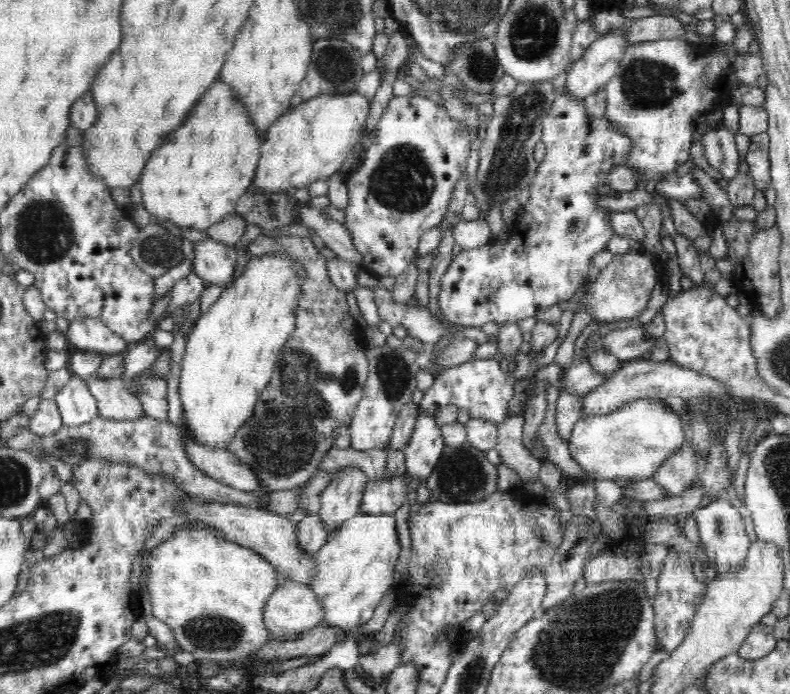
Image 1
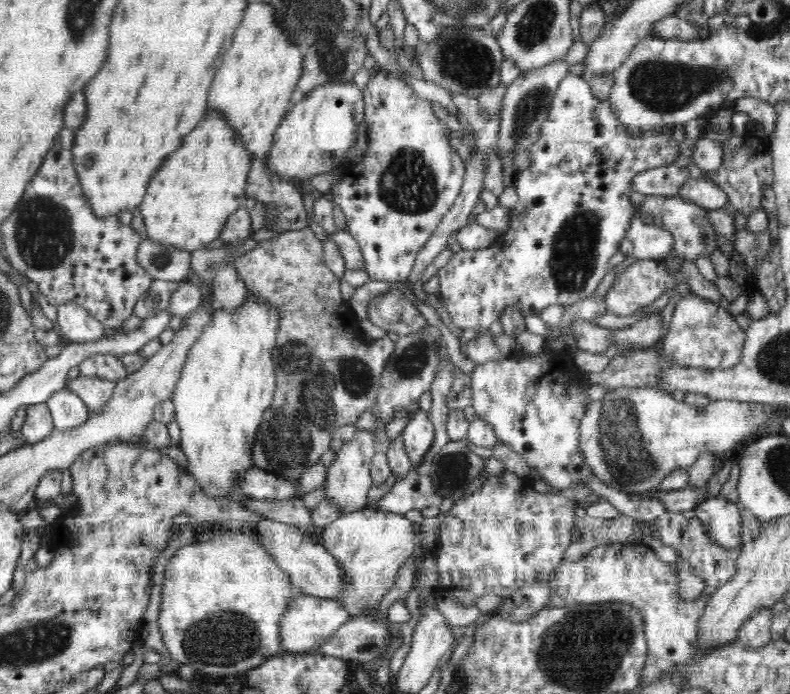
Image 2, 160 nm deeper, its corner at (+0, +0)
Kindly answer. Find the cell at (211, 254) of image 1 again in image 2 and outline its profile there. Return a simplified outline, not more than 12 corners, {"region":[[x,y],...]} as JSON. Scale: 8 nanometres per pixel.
{"region":[[234,264],[216,266],[217,306],[240,308],[249,294]]}

